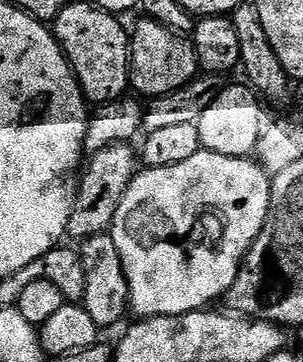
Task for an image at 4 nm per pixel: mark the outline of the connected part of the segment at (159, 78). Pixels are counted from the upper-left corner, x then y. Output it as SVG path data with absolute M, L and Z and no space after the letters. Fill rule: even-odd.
M144 18L138 20L137 29L132 29L129 37L129 87L141 98L175 94L175 90L179 90L179 86L187 86L187 82L191 82L199 74L193 41L180 36L177 32L167 30L167 26L159 26L159 22L154 20Z

